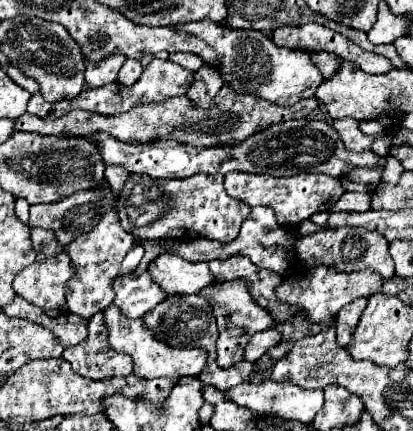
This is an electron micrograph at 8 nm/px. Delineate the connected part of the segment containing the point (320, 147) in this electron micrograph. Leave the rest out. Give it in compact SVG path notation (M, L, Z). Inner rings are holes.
M282 121L266 127L264 131L254 133L246 141L236 147L190 147L182 143L168 143L164 147L158 145L130 145L108 137L108 133L98 133L90 137L100 145L100 153L106 165L122 165L130 169L130 173L146 173L154 179L184 179L196 173L268 173L274 177L290 177L300 173L324 173L332 177L340 177L354 167L376 167L381 158L372 153L352 153L340 141L336 129L332 129L326 121Z

